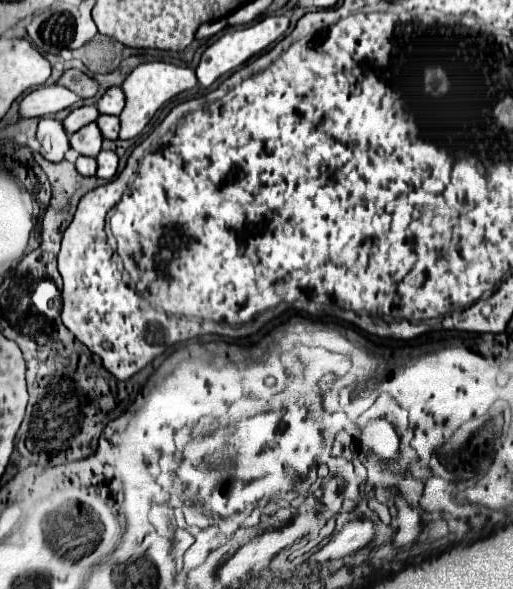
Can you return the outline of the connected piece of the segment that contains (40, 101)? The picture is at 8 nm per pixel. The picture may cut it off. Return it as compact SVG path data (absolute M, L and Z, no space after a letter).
M43 84L21 100L21 116L23 118L49 116L59 110L71 108L79 100L83 100L79 94L61 84Z

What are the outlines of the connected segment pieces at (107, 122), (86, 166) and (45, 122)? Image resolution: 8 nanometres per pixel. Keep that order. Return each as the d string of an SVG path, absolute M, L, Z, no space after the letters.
M99 116L97 126L107 140L117 140L119 138L119 118L117 116Z
M79 156L77 162L75 162L77 170L81 176L95 176L95 170L97 170L97 164L93 158L87 158L87 156Z
M53 118L39 120L37 140L41 142L43 158L47 158L49 162L61 162L65 158L65 152L71 148L63 124Z

